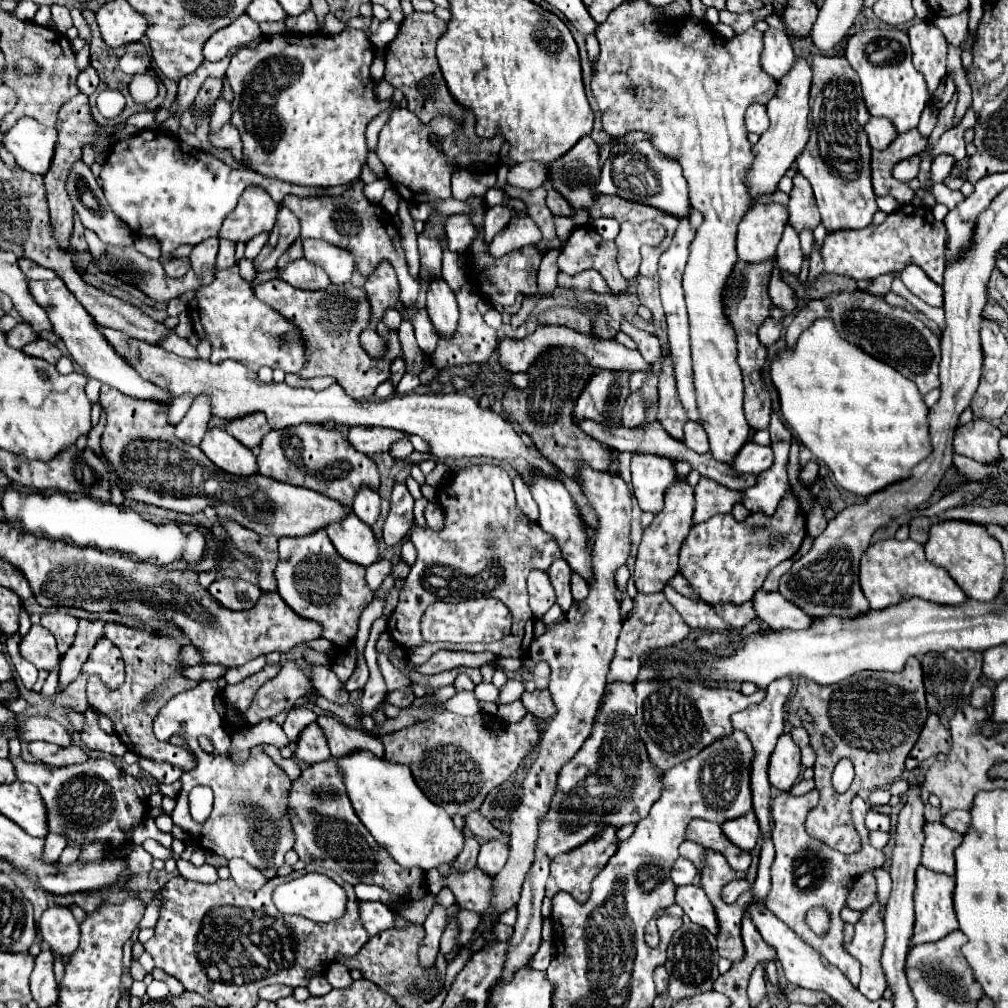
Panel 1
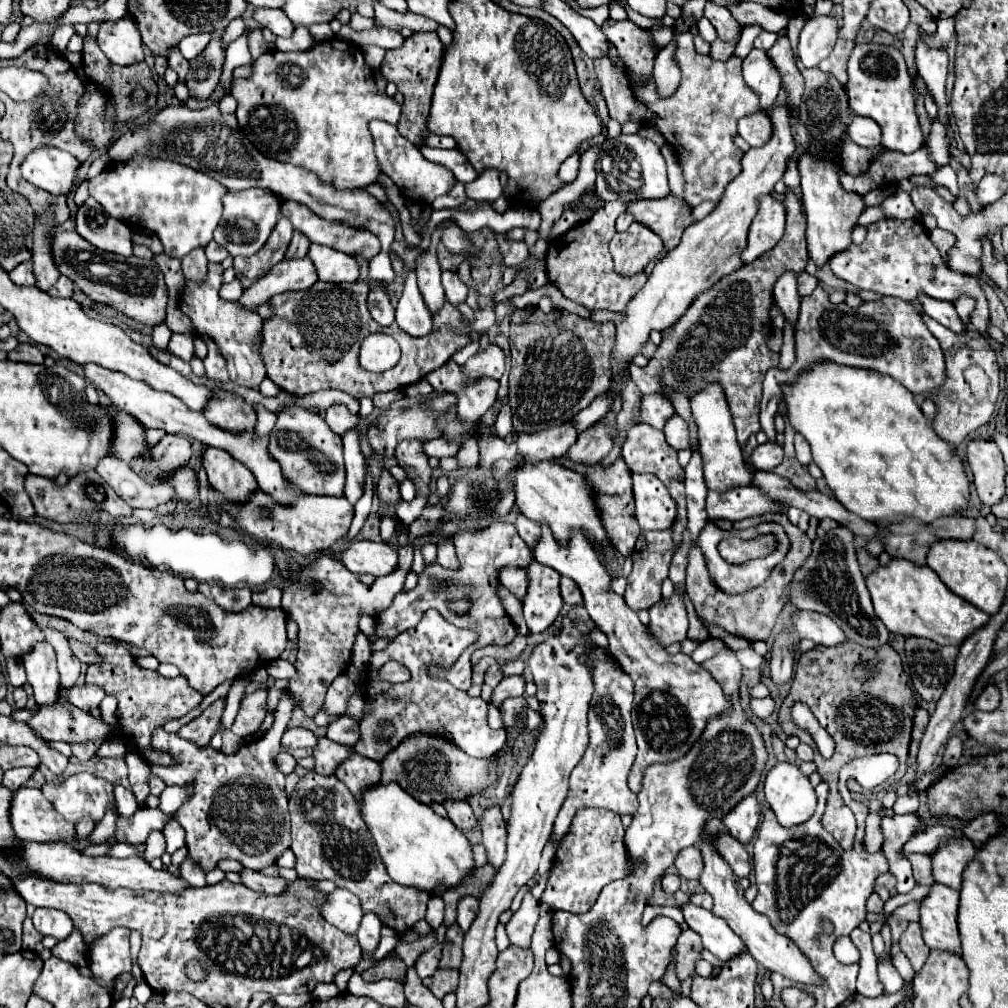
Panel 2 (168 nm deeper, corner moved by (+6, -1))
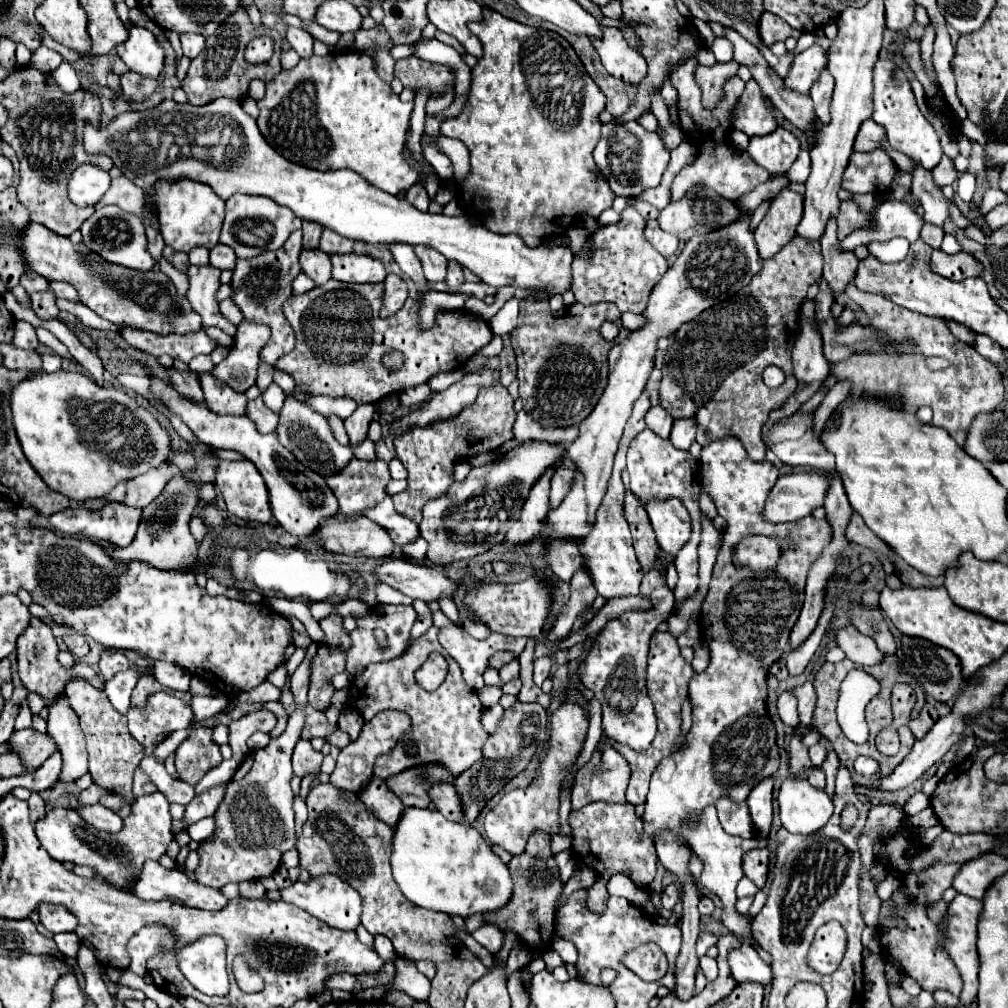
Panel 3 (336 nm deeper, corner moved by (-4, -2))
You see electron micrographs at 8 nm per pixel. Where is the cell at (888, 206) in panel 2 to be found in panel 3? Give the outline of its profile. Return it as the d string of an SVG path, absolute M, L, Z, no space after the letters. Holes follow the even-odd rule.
M886 200L876 206L876 214L870 220L870 228L856 230L844 238L844 250L854 250L860 244L870 244L872 240L886 242L896 236L904 236L910 242L916 242L920 228L924 224L910 204L902 200Z

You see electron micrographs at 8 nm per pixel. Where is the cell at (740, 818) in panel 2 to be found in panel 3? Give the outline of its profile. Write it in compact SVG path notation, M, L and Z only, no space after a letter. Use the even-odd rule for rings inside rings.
M772 778L756 784L752 796L746 800L752 816L752 828L758 836L768 836L772 826Z

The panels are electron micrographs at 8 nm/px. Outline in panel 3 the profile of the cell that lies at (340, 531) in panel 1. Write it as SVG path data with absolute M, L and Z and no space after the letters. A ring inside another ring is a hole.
M386 558L374 568L374 576L410 598L424 602L454 594L454 582L430 564L416 564L406 558Z

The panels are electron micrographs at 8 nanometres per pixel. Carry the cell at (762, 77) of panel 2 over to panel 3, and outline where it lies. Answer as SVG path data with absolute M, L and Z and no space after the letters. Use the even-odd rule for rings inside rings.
M754 78L746 82L740 106L732 116L732 128L748 136L762 136L778 128L774 110L766 104L766 96Z

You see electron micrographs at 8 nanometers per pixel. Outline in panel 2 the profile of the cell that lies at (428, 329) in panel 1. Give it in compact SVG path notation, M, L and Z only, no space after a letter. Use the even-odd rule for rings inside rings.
M408 271L404 277L404 291L396 307L396 323L412 337L428 335L432 329L432 313L424 303L414 271Z

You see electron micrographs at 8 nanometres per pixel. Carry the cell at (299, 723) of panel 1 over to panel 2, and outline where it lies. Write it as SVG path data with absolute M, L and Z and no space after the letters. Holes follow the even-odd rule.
M296 727L296 729L288 729L282 737L282 745L286 749L298 749L298 747L314 747L318 739L304 727Z

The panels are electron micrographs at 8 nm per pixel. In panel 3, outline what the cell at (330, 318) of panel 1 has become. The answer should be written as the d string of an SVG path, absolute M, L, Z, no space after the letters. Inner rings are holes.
M328 280L322 286L316 286L300 296L290 296L284 302L284 316L288 318L290 326L294 328L296 334L296 346L292 352L284 354L282 358L276 360L276 370L286 372L294 378L296 386L300 386L308 396L348 396L356 400L358 404L372 404L382 400L384 396L396 394L400 390L418 386L428 382L432 376L440 372L450 372L452 368L462 368L472 354L486 346L492 340L492 330L488 322L468 310L454 310L454 312L442 312L440 318L436 318L436 324L432 330L420 330L416 322L416 310L418 310L418 300L408 298L406 306L396 312L392 318L382 318L378 316L380 300L384 294L382 284L344 284L336 280ZM386 350L402 350L406 354L406 362L398 370L386 370L382 366L382 354Z

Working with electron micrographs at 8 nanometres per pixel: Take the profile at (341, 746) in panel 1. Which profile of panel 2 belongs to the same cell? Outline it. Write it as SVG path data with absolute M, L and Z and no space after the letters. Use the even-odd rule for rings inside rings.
M352 753L352 757L336 769L336 777L346 783L356 801L362 801L362 791L380 783L380 765L372 759L360 757L358 753Z

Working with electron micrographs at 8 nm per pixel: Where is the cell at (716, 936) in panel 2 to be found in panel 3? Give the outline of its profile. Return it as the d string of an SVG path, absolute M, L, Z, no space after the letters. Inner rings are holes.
M742 942L740 948L732 948L728 952L728 964L730 964L734 980L738 980L738 982L752 980L762 986L772 982L770 966L758 956L758 952L750 944Z

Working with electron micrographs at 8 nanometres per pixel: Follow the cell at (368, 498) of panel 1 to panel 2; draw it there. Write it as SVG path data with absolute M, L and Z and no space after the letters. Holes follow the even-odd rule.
M358 427L346 431L342 435L344 443L344 463L346 463L346 491L344 497L356 505L356 501L362 495L362 485L364 485L364 455L360 451L360 433Z

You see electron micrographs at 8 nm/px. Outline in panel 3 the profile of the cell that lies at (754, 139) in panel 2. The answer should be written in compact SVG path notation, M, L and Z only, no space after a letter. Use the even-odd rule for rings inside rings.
M776 128L764 136L752 136L748 154L772 176L788 172L800 152L800 140L786 128Z

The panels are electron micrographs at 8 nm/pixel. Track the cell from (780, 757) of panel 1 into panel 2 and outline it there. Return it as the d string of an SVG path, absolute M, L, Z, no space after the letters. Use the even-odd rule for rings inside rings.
M778 763L764 781L770 809L782 827L794 827L810 819L816 811L816 793L808 777L792 763Z

